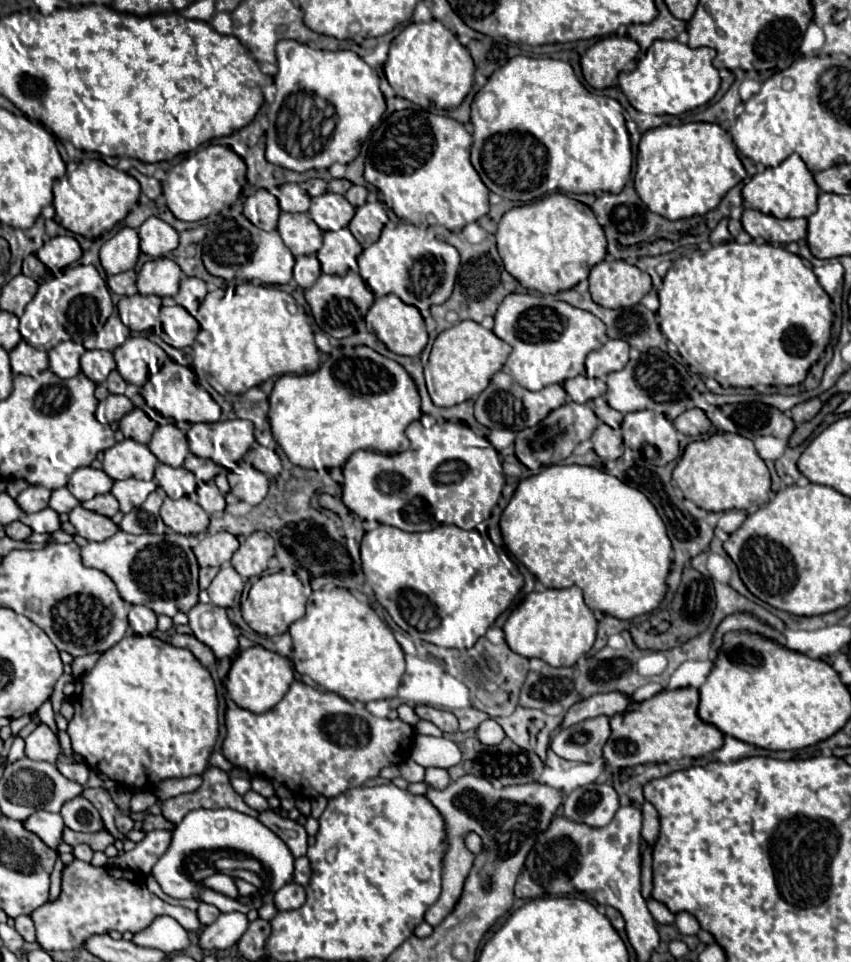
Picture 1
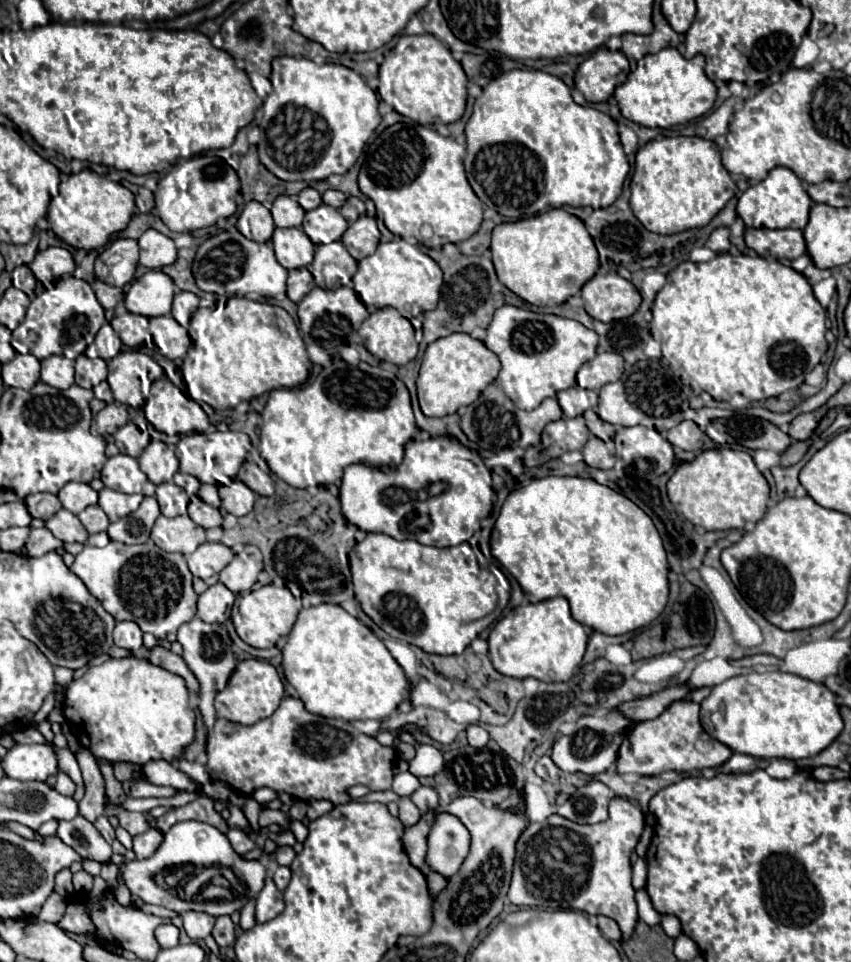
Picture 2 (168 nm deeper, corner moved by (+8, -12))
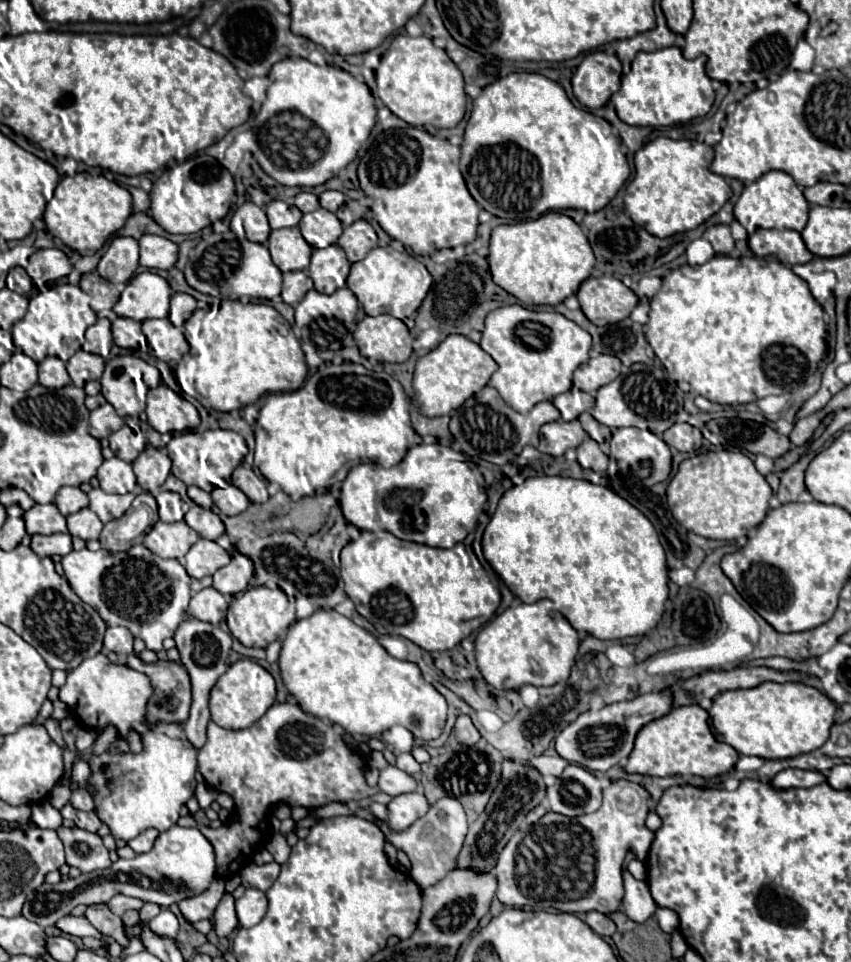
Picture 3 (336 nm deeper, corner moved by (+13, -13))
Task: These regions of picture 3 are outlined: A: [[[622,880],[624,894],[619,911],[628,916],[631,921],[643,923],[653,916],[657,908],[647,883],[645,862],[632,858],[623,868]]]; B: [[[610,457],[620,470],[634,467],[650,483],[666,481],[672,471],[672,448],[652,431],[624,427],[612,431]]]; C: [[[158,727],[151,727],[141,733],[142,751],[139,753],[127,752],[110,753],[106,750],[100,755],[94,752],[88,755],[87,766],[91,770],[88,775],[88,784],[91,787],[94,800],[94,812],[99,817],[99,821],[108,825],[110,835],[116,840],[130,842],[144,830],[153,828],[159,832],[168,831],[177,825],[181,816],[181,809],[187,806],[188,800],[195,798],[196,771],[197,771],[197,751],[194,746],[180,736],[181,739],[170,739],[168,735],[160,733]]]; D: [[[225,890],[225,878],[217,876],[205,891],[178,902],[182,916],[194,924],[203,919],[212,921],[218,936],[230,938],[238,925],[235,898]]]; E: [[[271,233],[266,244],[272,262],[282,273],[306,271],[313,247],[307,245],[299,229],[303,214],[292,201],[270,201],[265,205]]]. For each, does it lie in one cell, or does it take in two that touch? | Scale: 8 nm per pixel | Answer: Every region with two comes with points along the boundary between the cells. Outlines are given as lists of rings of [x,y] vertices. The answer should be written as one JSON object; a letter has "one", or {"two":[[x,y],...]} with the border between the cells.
{"A":{"two":[[625,865],[636,878],[646,880]]},"B":"one","C":"one","D":{"two":[[226,891],[214,906],[211,919]]},"E":{"two":[[298,226],[284,227],[271,230]]}}

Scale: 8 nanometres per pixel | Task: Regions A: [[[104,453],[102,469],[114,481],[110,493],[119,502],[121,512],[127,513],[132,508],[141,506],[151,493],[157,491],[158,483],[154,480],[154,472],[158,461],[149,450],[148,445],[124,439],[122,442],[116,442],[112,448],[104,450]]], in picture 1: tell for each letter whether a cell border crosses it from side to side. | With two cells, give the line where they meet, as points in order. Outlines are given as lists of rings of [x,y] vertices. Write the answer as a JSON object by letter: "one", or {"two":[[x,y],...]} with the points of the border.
{"A":{"two":[[153,480],[127,477],[114,481]]}}

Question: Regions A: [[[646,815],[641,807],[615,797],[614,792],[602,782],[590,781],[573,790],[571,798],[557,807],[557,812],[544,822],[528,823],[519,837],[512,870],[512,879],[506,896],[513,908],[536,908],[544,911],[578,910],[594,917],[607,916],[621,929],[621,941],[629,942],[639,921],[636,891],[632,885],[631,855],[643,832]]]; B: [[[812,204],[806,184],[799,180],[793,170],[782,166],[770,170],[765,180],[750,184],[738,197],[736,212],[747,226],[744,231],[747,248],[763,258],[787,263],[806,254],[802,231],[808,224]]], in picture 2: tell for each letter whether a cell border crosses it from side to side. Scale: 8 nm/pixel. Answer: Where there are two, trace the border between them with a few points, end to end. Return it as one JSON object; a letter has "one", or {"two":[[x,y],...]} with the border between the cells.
{"A":{"two":[[614,796],[608,803],[607,816],[602,822],[581,824],[556,813]]},"B":{"two":[[747,227],[797,228],[801,231]]}}

